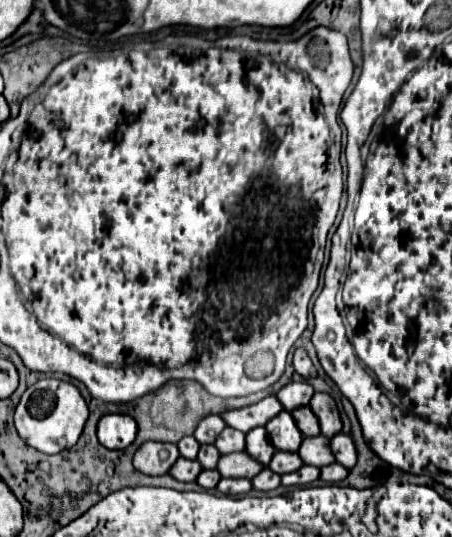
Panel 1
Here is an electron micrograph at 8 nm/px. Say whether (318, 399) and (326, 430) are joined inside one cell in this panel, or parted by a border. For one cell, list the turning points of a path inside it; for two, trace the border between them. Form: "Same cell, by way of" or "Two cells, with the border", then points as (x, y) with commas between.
Same cell, by way of (328, 414)

